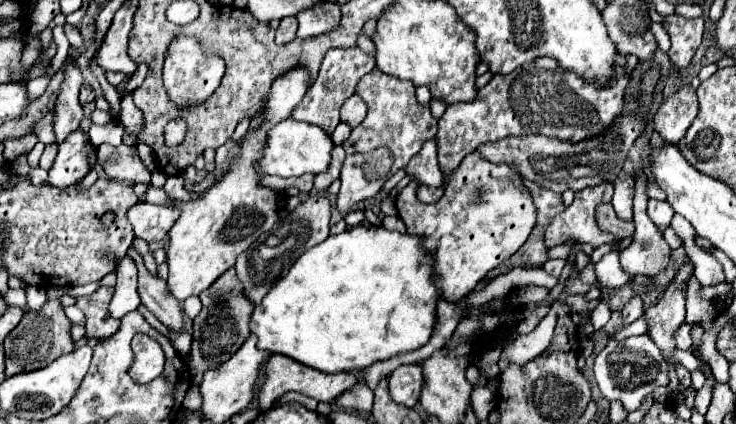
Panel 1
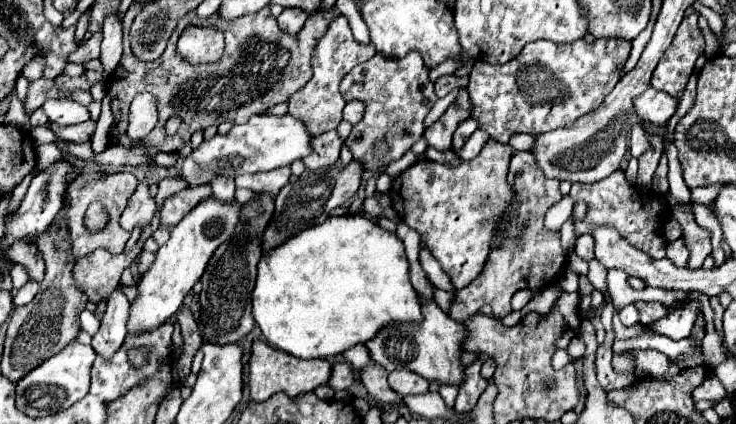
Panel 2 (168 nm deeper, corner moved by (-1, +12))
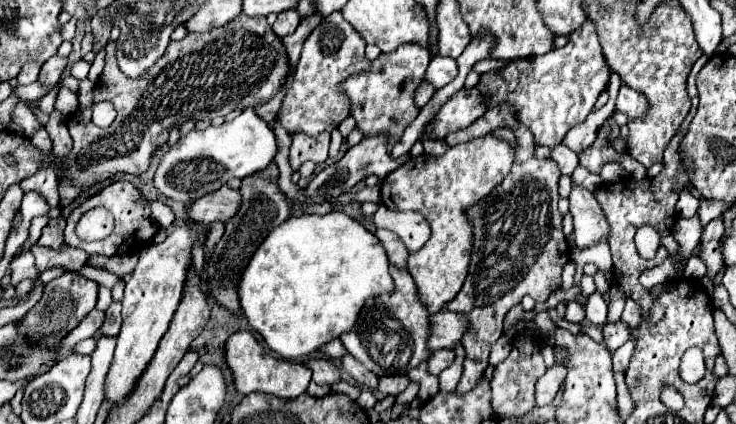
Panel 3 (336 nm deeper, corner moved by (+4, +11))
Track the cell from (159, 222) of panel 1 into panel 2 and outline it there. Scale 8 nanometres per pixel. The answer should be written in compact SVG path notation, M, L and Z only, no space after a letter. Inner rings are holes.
M201 184L195 188L185 188L169 198L165 198L165 202L159 208L159 220L161 226L175 226L183 220L183 216L195 208L195 204L199 204L203 198L213 196L211 186L209 184Z

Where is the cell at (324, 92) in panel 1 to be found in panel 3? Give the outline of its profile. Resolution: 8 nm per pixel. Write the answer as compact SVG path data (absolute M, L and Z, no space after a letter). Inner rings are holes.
M340 11L320 21L302 47L294 83L286 93L278 115L288 133L306 133L314 137L322 131L334 131L346 117L350 117L350 99L346 99L346 93L342 93L338 85L346 81L346 77L362 73L362 69L370 69L372 63L366 59L364 49L366 41L362 41L358 31L342 17Z

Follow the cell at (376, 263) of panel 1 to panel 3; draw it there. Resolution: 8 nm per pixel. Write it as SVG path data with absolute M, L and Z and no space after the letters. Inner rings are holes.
M342 211L290 217L268 233L244 269L238 283L240 311L248 319L248 325L258 331L280 357L286 360L306 357L352 329L366 299L394 289L388 265L386 251L378 237Z

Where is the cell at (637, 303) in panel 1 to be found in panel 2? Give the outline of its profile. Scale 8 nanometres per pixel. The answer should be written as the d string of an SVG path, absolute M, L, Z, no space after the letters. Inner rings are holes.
M629 304L629 306L625 306L623 310L619 310L619 318L621 318L621 322L623 322L625 326L637 324L637 322L639 322L639 312L637 312L635 304Z

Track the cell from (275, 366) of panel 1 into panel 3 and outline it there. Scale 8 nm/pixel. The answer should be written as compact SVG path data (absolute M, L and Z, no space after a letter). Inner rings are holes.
M236 331L234 337L228 337L224 343L226 351L226 365L230 367L234 375L234 387L240 395L248 395L254 391L266 393L266 395L276 395L282 399L294 399L302 395L312 379L310 369L302 363L290 363L284 359L276 359L270 353L264 353L262 345L252 337L248 331Z

